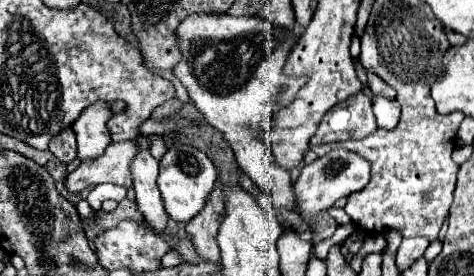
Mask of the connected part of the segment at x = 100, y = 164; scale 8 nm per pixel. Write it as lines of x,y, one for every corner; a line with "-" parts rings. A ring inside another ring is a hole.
136,141
112,143
108,151
100,159
90,159
88,163
80,163
76,171
66,177
66,191
80,193
90,185
100,183
116,183
122,187
132,187
132,177
128,171
128,163
136,155

